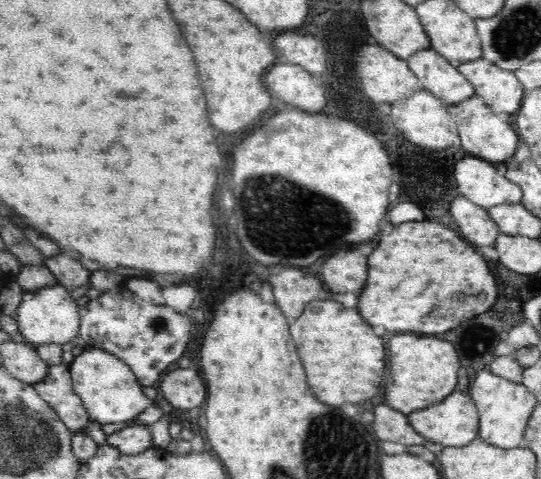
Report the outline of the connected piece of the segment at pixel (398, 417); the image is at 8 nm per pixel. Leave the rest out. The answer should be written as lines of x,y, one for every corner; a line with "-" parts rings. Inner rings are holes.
388,404
374,407
372,431
374,431
374,437
382,441
393,441
406,447
423,445
426,441
414,432
414,428
410,427
410,422
404,413

